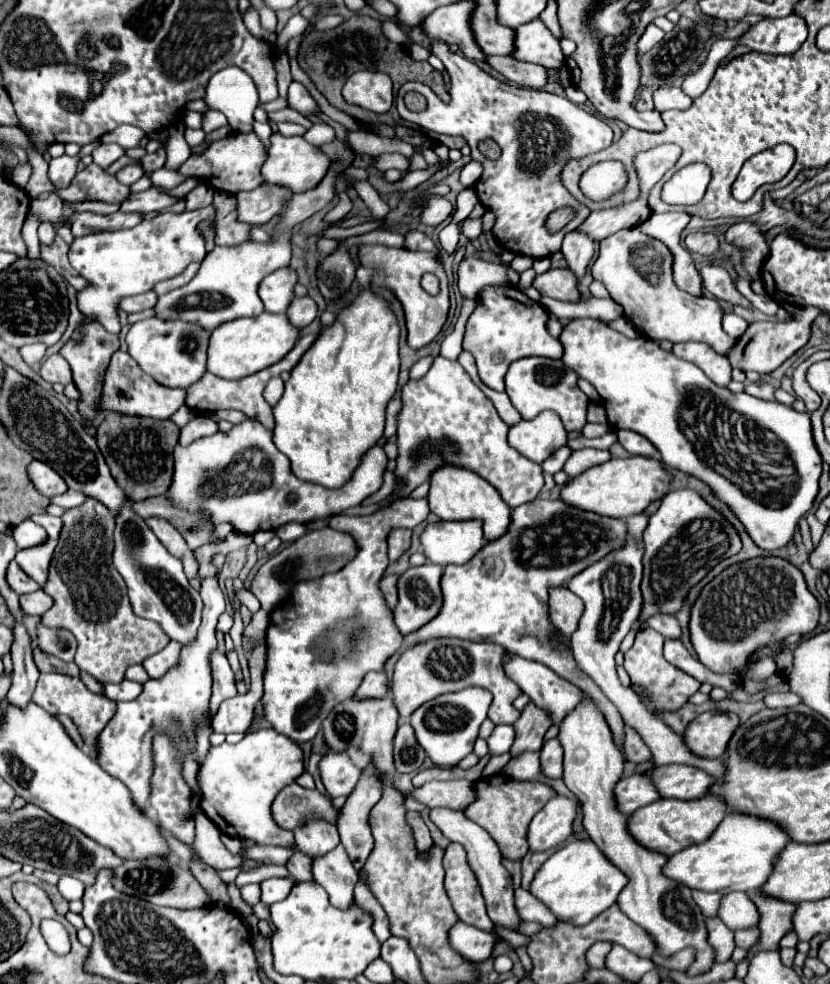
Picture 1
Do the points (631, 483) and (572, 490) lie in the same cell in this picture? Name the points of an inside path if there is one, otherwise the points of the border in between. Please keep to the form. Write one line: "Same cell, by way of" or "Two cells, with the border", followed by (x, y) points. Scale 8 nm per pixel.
Same cell, by way of (591, 497)

